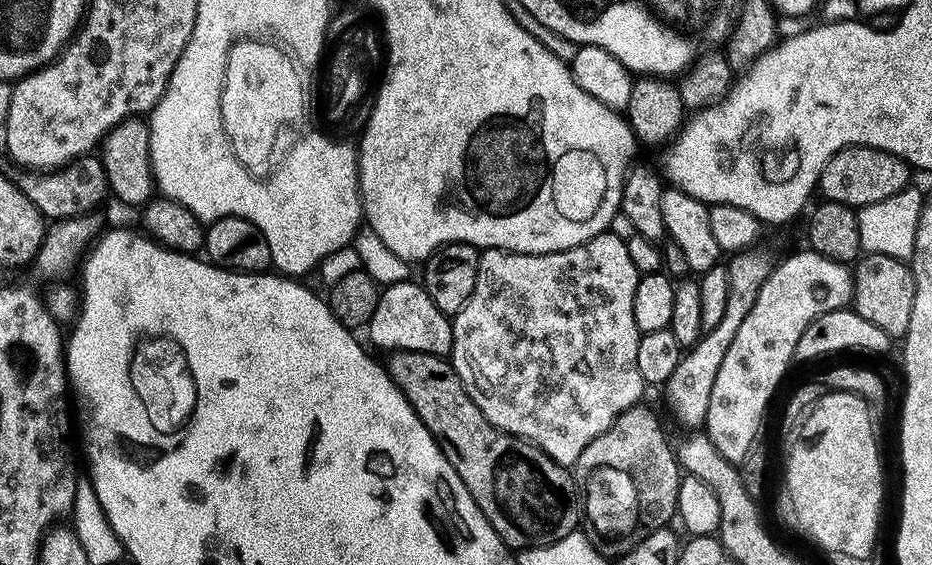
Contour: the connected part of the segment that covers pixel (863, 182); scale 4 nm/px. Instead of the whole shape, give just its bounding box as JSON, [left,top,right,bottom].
[818,146,910,210]

